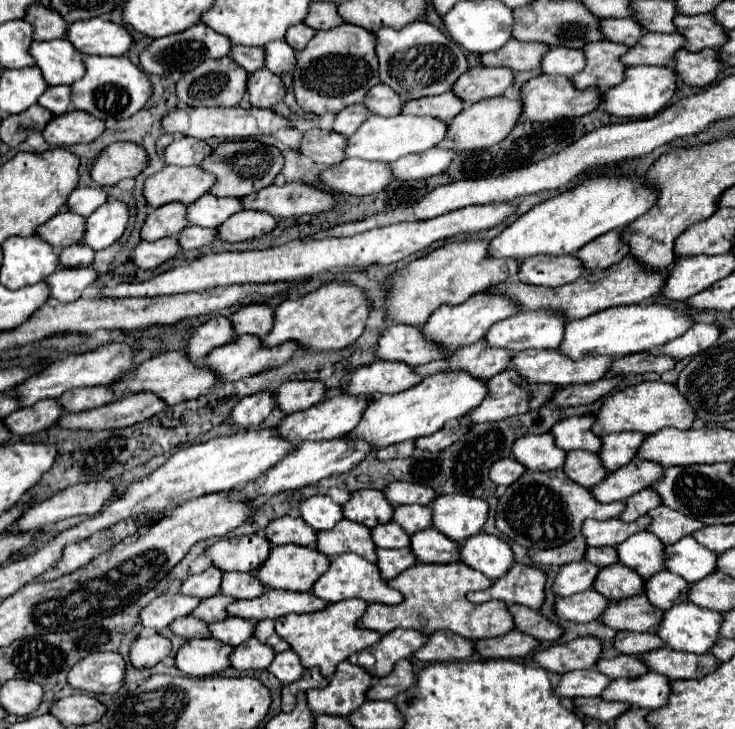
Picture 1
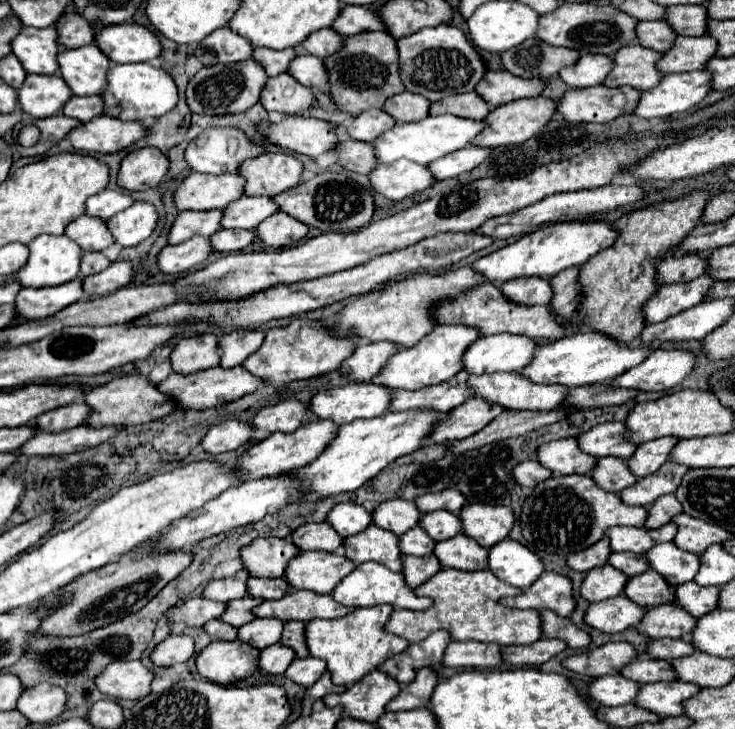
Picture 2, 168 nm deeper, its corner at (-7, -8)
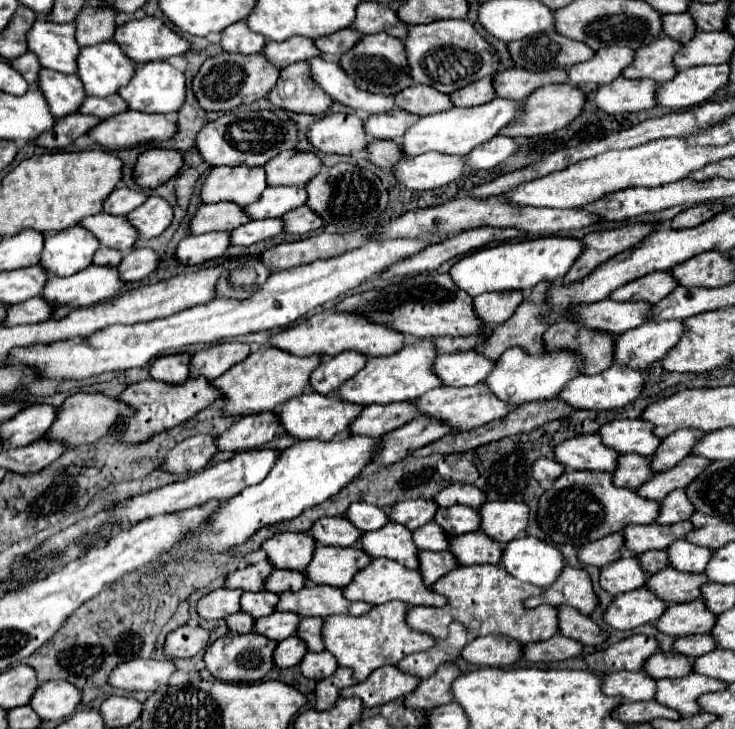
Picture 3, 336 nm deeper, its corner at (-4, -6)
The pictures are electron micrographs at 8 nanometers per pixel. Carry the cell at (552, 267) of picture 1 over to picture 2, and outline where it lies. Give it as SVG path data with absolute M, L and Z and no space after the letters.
M539 276L509 280L507 284L501 286L501 292L519 304L549 304L553 298L551 282Z

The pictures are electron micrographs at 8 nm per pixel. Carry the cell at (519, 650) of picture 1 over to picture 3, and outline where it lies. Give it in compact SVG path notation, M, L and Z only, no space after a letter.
M556 634L550 640L536 642L536 644L526 644L524 646L524 658L528 662L560 662L568 658L576 658L582 654L582 644L566 638L562 634Z

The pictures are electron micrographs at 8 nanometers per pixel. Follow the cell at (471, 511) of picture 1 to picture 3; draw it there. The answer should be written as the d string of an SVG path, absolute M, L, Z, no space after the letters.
M498 500L498 502L486 502L480 508L480 516L482 516L480 530L502 544L508 544L510 540L526 532L530 520L530 508L526 502Z

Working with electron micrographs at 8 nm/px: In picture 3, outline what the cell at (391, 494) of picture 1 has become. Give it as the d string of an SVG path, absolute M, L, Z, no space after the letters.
M452 484L448 488L444 488L442 492L438 492L434 496L436 502L442 502L440 508L444 506L454 506L452 502L458 502L458 504L466 504L466 506L472 506L472 508L480 508L484 502L486 502L486 494L474 486L474 484Z

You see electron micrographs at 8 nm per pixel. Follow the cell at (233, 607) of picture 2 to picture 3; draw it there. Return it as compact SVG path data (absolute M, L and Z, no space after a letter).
M262 590L262 592L244 592L244 596L240 600L242 610L252 614L254 618L272 614L276 610L276 602L278 602L278 594L268 592L268 590Z

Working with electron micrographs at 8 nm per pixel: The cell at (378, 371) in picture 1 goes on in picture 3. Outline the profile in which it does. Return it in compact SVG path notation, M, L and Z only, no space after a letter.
M304 392L304 394L290 398L288 402L282 404L282 408L278 412L278 422L282 424L284 432L296 440L324 440L324 442L328 442L336 434L342 434L344 430L348 430L348 422L352 422L352 418L356 418L358 412L360 410L356 410L356 406L336 402L336 398L332 398L332 396Z

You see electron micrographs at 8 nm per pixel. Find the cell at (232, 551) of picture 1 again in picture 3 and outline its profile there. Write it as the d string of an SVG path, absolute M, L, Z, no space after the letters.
M280 532L266 540L262 548L276 568L304 572L314 556L316 540L306 532Z

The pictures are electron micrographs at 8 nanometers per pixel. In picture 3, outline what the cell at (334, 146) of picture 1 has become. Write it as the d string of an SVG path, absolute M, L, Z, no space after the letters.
M372 140L368 152L370 162L378 168L392 168L400 158L404 158L404 150L394 140Z

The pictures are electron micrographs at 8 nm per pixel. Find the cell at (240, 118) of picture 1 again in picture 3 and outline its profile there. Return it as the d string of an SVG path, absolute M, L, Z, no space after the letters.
M326 114L308 128L310 142L328 154L354 154L368 146L364 120L358 114Z

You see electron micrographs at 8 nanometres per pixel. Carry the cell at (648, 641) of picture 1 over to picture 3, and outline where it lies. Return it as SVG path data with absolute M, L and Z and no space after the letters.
M696 634L696 636L686 636L686 638L678 638L674 642L674 650L680 654L686 654L688 658L698 658L704 656L712 650L716 650L718 644L712 638L712 634Z

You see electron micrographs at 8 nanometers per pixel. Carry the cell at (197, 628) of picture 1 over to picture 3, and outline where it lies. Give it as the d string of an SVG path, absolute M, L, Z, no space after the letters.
M240 612L240 614L232 614L232 618L226 618L230 632L236 634L248 634L254 628L254 618L248 612Z

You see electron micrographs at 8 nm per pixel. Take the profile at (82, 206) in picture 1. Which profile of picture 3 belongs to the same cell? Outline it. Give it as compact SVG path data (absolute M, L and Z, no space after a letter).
M120 186L116 188L106 200L104 200L104 212L106 214L128 214L132 212L134 208L138 208L140 204L146 202L146 194L140 192L140 190L130 190L126 186Z

